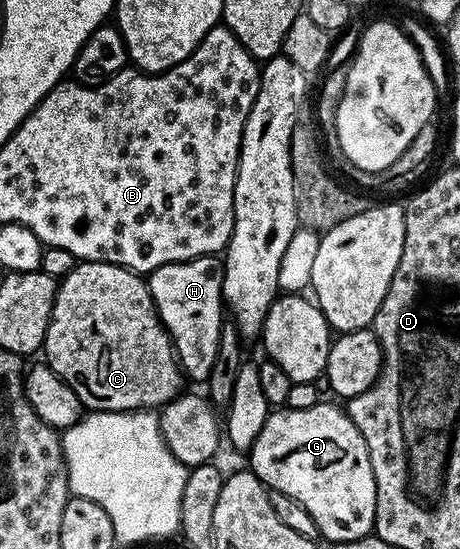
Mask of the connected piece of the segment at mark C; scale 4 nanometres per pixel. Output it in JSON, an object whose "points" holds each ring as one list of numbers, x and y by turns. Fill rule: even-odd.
{"points":[[81,261,66,277,60,278,57,286,57,298,53,301,51,319,45,336,44,353,44,360,50,368,74,389,74,393,78,396,82,406,89,411,100,411,102,413,153,411,172,401,183,389,183,386,181,386,181,381,183,382,181,366,177,364,177,355,173,352,173,343,169,339,169,333,161,325,161,320,157,318,157,308,149,294,146,278,140,273,134,273,132,269,124,269,122,265,112,265,106,261]]}

